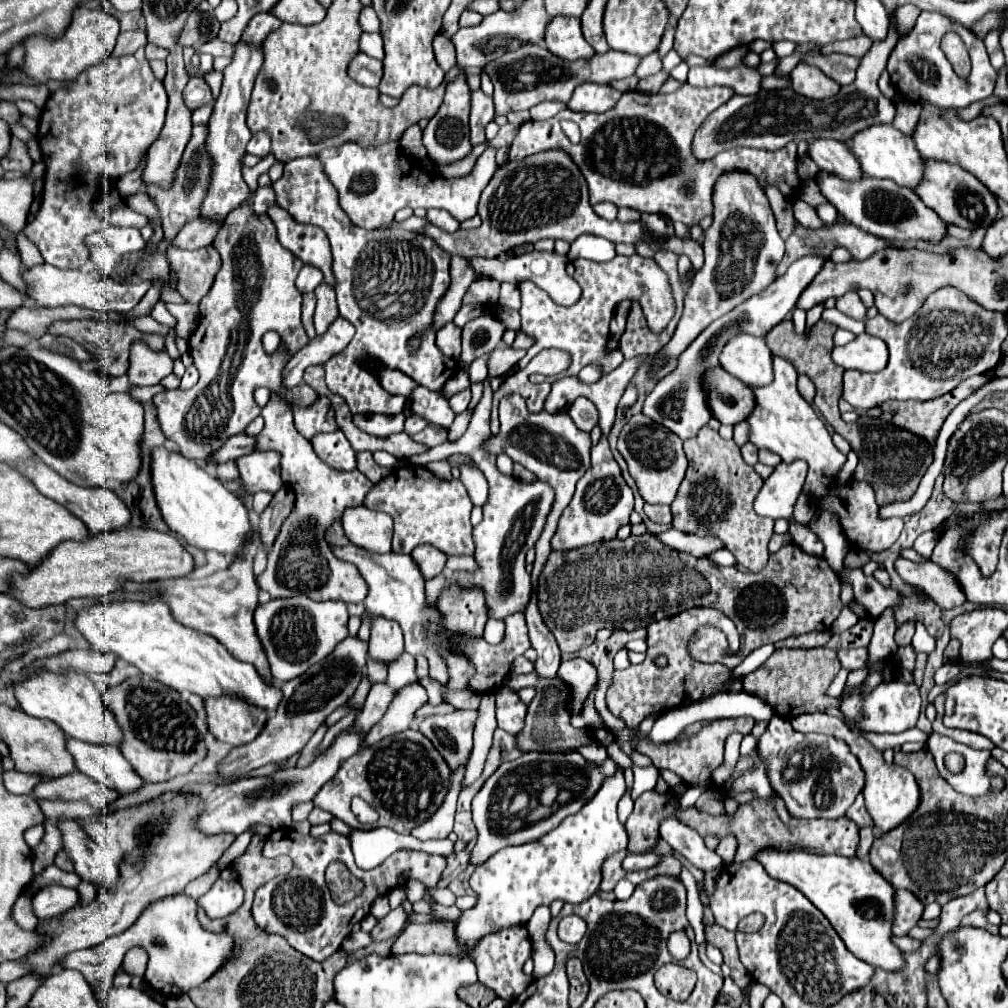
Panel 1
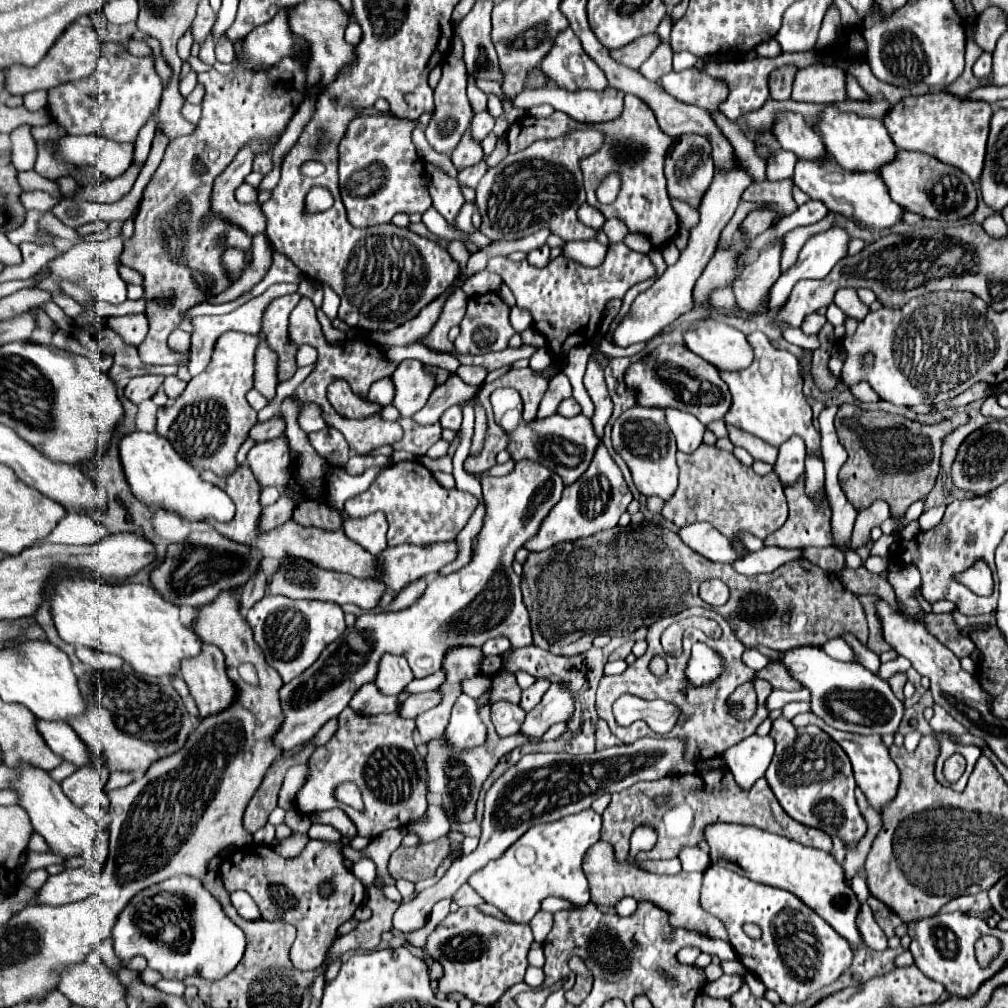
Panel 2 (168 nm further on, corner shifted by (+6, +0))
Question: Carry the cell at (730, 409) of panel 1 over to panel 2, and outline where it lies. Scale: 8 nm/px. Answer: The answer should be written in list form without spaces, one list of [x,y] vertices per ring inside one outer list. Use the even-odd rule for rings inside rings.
[[[683,344],[657,346],[649,356],[625,370],[625,384],[629,390],[635,392],[635,400],[639,406],[683,410],[693,414],[703,424],[721,420],[731,406],[731,394],[727,384],[719,378],[719,370],[693,354]]]

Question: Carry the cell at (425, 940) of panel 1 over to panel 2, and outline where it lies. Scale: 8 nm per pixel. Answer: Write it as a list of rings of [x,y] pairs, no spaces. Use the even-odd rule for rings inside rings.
[[[469,906],[451,912],[427,938],[423,950],[439,960],[444,968],[444,976],[438,981],[441,992],[459,992],[475,1004],[493,1006],[495,998],[499,1000],[509,986],[523,982],[531,944],[533,934],[529,924],[503,922],[495,916],[483,914],[477,906]]]

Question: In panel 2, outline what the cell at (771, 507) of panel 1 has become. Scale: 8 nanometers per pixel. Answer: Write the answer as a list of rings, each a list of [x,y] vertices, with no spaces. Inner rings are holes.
[[[789,438],[779,448],[779,458],[773,470],[783,484],[793,484],[805,472],[805,452],[803,438]]]

